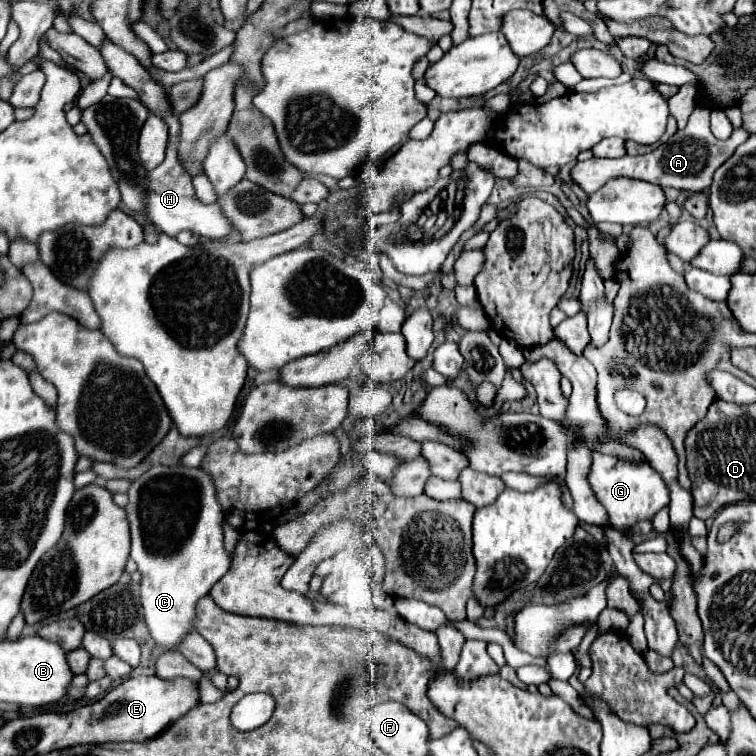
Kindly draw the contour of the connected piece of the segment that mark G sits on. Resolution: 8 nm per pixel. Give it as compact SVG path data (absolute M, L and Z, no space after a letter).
M591 452L589 468L591 490L607 510L607 524L625 532L641 520L651 520L663 506L669 504L669 490L661 476L647 462L625 462L623 458Z

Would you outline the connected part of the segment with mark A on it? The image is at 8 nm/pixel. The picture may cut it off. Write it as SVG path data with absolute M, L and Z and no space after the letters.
M697 106L689 118L689 124L685 130L679 130L667 144L661 144L653 152L647 152L643 156L621 156L615 160L599 160L591 158L587 162L577 162L571 170L573 182L587 194L593 190L599 190L609 178L613 176L627 176L627 178L637 178L645 182L655 182L659 186L673 186L685 192L701 192L711 186L713 172L733 156L737 146L741 146L751 134L745 128L733 130L729 140L717 140L709 128L709 110L703 106Z

